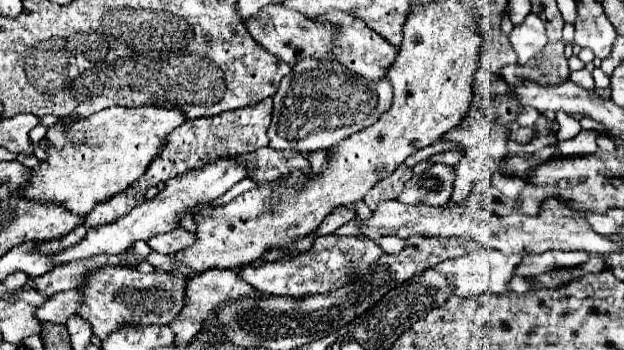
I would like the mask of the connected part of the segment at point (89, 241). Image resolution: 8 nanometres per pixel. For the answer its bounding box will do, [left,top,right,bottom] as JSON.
[53,156,249,266]

